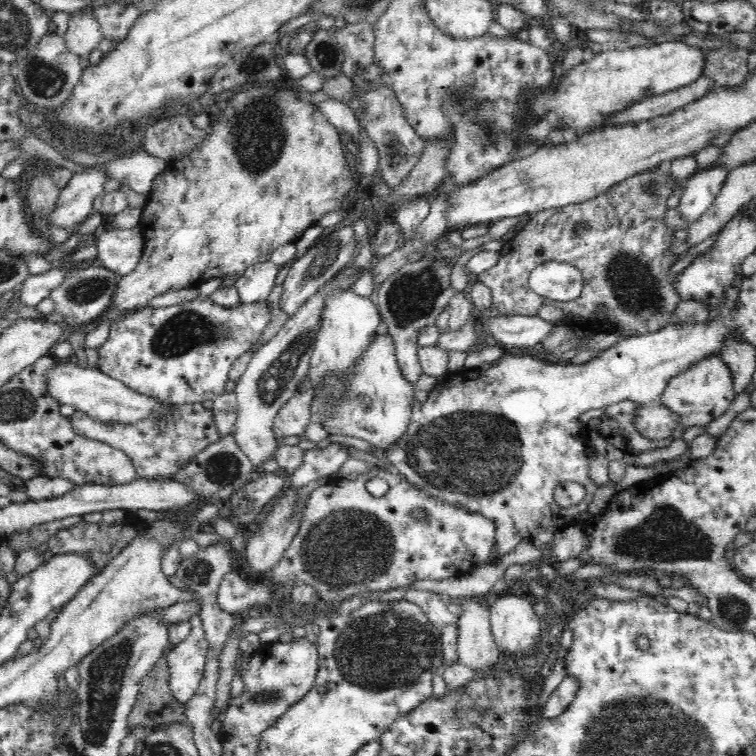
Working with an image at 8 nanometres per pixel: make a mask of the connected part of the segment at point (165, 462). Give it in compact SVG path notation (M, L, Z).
M202 403L175 405L175 411L171 415L168 413L167 419L144 419L131 425L94 422L78 410L71 415L71 423L76 434L105 442L114 449L122 449L134 463L138 476L143 479L165 479L176 474L182 464L218 440L212 410L204 408Z

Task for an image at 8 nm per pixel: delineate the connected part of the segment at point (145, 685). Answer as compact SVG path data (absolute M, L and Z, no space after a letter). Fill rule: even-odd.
M162 654L162 658L158 659L140 682L136 702L127 719L129 733L139 724L150 732L162 724L187 721L184 715L185 706L170 692L169 676L167 655Z

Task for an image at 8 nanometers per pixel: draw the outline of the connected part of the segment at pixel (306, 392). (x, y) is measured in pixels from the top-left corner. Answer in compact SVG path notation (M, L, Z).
M298 388L294 396L280 408L273 422L273 431L276 436L302 435L304 428L311 421L310 400L314 397L314 389Z

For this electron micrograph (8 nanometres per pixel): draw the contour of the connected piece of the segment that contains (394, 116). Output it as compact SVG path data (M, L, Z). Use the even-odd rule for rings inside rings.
M388 87L374 89L367 95L357 90L357 95L367 106L365 112L365 129L379 151L379 169L384 182L390 189L397 189L416 168L417 162L422 158L426 143L418 137L416 131L402 115L402 107L396 95Z

